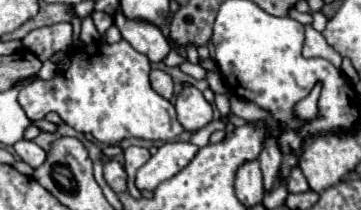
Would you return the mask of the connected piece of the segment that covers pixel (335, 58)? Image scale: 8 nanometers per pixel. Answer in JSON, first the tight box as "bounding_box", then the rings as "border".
{"bounding_box":[302,25,342,69],"border":[[[306,25],[306,41],[304,41],[304,51],[302,51],[304,57],[322,57],[322,59],[328,59],[336,69],[340,69],[340,63],[342,63],[342,57],[338,51],[334,51],[326,39],[322,37],[322,33],[318,33],[312,25]]]}

